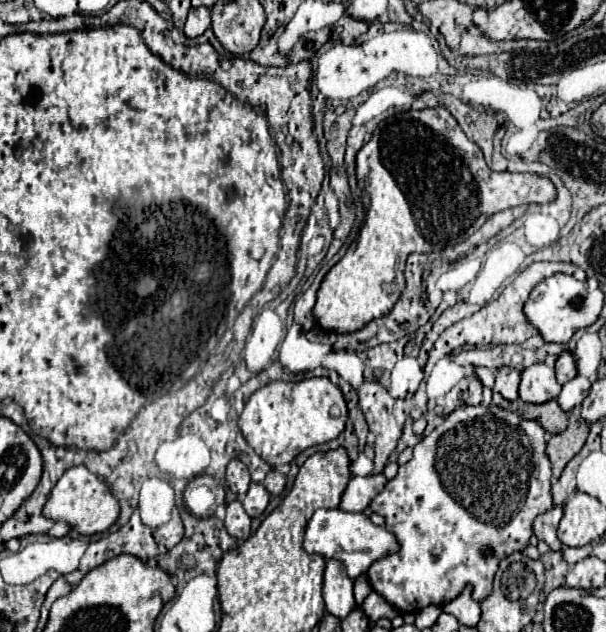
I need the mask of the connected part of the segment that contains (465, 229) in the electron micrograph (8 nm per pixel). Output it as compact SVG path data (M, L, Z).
M444 107L406 111L382 121L368 145L364 145L356 155L356 177L358 187L370 199L366 209L366 223L358 241L324 277L314 305L314 317L318 319L320 327L336 333L358 331L372 319L390 313L404 291L404 265L410 253L432 253L436 249L442 251L444 247L466 241L484 225L490 215L498 211L516 205L550 203L556 199L556 187L548 177L532 173L492 171L486 165L478 145L474 145L464 135L456 119Z

